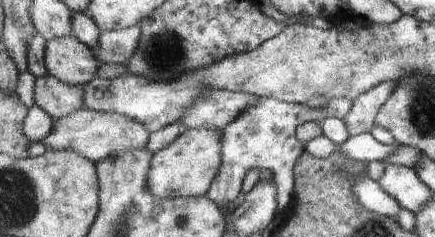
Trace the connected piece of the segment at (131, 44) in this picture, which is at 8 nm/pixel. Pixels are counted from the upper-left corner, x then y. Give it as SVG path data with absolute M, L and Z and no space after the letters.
M138 25L120 31L103 32L100 34L98 46L92 48L92 54L99 63L110 66L124 65L134 56L138 40L140 40Z

